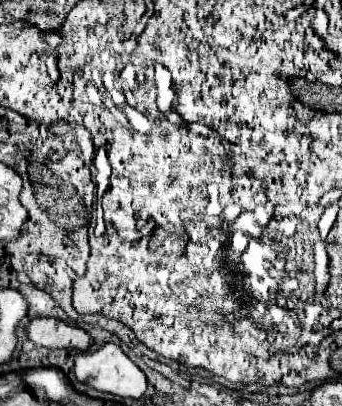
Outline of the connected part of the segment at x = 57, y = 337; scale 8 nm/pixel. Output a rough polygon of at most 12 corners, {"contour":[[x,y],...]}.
{"contour":[[38,317],[26,337],[48,349],[90,347],[76,323]]}

